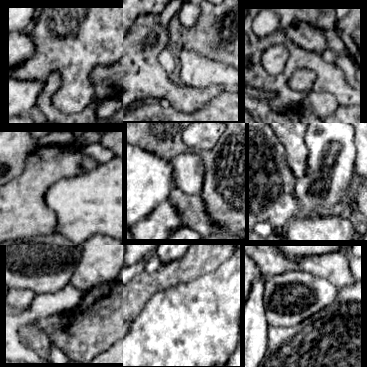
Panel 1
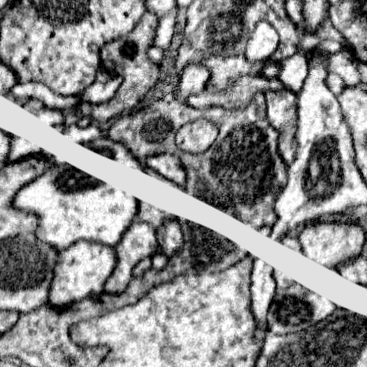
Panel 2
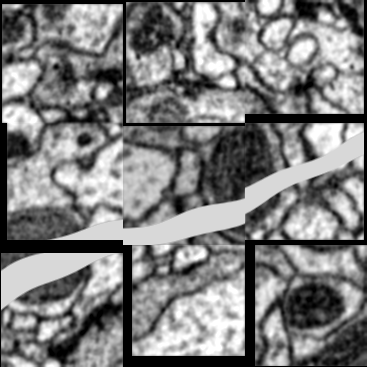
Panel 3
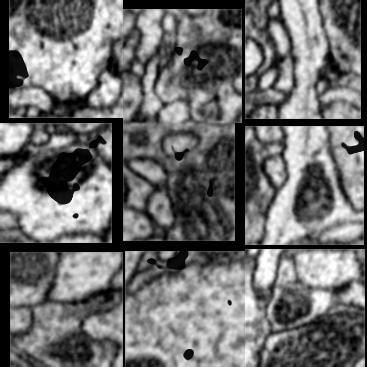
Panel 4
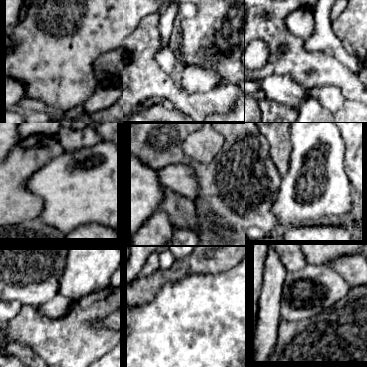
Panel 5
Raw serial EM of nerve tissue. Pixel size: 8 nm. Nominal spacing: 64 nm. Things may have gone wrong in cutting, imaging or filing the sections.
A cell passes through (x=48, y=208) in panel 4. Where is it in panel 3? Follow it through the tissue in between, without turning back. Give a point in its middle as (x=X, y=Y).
(x=124, y=183)

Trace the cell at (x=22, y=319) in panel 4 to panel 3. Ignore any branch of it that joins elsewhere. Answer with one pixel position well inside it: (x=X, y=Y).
(x=28, y=323)

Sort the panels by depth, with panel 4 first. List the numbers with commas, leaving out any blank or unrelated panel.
4, 2, 5, 1, 3

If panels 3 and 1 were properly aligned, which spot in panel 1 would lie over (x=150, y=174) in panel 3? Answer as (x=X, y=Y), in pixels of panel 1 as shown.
(x=158, y=176)

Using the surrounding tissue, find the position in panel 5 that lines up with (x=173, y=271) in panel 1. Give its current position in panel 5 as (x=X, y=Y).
(x=182, y=275)

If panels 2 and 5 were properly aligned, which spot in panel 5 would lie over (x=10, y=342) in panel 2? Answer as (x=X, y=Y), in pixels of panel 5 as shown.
(x=13, y=333)

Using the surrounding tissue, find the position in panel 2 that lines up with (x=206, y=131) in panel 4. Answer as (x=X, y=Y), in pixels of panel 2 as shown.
(x=221, y=123)

